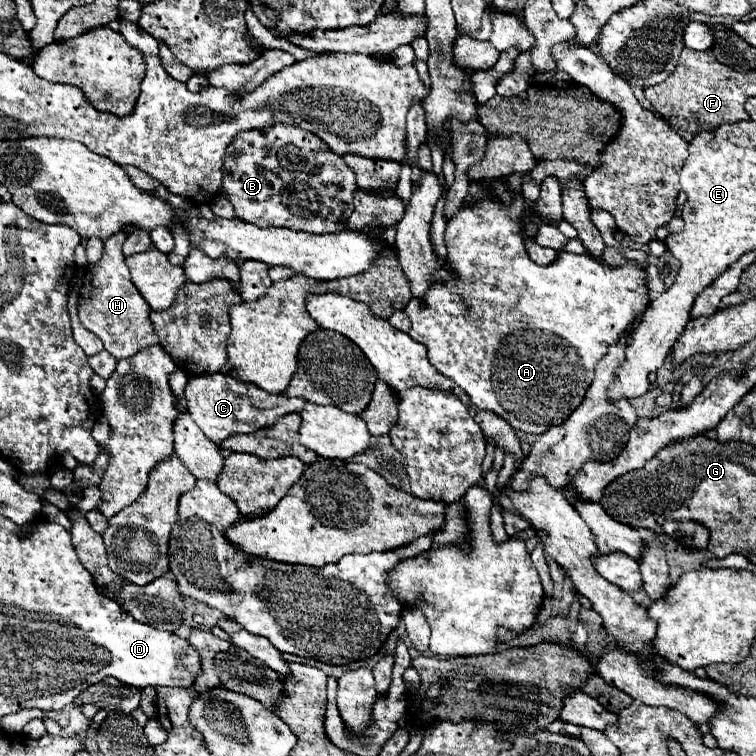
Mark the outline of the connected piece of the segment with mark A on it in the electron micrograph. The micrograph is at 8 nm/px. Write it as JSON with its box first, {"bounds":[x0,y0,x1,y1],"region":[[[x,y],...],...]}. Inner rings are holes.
{"bounds":[405,174,649,436],"region":[[[513,174],[503,178],[511,191],[515,194],[515,202],[511,206],[501,204],[495,198],[477,198],[477,194],[469,193],[465,199],[464,206],[447,222],[447,230],[445,230],[445,244],[447,244],[447,270],[449,270],[449,282],[439,282],[439,284],[431,284],[429,290],[421,296],[421,298],[413,298],[407,306],[405,306],[405,314],[411,320],[411,338],[425,344],[431,356],[431,362],[435,364],[435,368],[439,368],[439,372],[447,378],[451,378],[457,386],[461,386],[469,398],[473,400],[473,404],[477,408],[483,410],[491,410],[499,416],[503,416],[515,430],[525,432],[525,434],[535,434],[541,436],[543,432],[547,432],[547,428],[557,426],[561,422],[565,422],[569,418],[569,414],[581,404],[591,380],[593,380],[593,368],[597,364],[597,360],[601,360],[607,354],[607,346],[615,344],[615,338],[619,338],[619,334],[627,328],[631,328],[635,324],[635,320],[639,320],[639,316],[645,312],[647,304],[649,304],[649,290],[645,288],[645,272],[641,268],[635,268],[633,264],[625,264],[625,266],[605,266],[599,264],[595,258],[591,256],[581,256],[581,254],[569,254],[569,252],[561,252],[551,264],[541,266],[535,264],[525,250],[523,244],[523,230],[521,230],[521,219],[525,210],[525,201],[522,196],[521,188],[519,188],[519,176],[521,174]]]}

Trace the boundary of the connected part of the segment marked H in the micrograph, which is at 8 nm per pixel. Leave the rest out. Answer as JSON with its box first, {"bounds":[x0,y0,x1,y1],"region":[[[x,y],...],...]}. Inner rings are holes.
{"bounds":[79,232,159,360],"region":[[[119,232],[119,236],[111,236],[111,240],[105,242],[105,252],[99,260],[99,264],[89,266],[85,284],[79,294],[79,320],[81,324],[93,332],[105,346],[105,350],[115,356],[117,360],[135,356],[137,352],[159,344],[159,336],[155,334],[155,328],[151,324],[151,308],[139,296],[139,290],[131,282],[129,268],[125,264],[123,256],[123,242],[129,236],[129,232]]]}

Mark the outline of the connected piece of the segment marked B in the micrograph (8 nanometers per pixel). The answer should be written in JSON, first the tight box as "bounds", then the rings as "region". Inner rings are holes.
{"bounds":[221,122,357,234],"region":[[[277,122],[277,124],[267,126],[267,128],[255,128],[255,130],[235,134],[233,142],[227,146],[225,156],[223,156],[223,184],[221,184],[221,190],[227,194],[229,202],[233,204],[235,214],[243,220],[251,220],[253,224],[259,224],[259,226],[285,226],[285,228],[295,228],[295,230],[313,232],[313,234],[329,234],[329,232],[339,232],[339,230],[347,228],[347,220],[353,212],[353,196],[357,192],[357,186],[355,186],[355,172],[345,164],[343,156],[335,154],[327,144],[323,144],[323,140],[319,136],[315,136],[309,130],[299,128],[297,124]]]}

